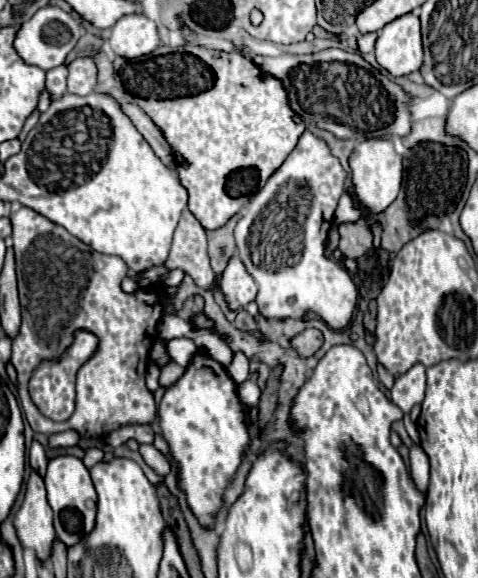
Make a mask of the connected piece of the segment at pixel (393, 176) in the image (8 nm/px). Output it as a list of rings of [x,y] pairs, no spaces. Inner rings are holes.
[[[371,137],[361,141],[353,149],[349,157],[349,165],[353,171],[353,185],[355,185],[355,195],[359,203],[371,209],[373,213],[385,211],[395,201],[403,179],[403,161],[401,161],[401,155],[395,151],[393,141],[383,137]]]

